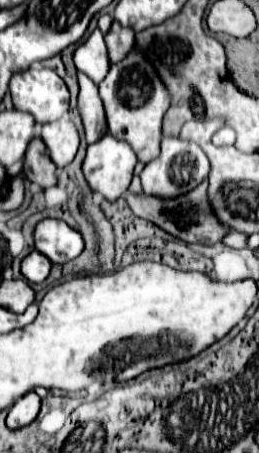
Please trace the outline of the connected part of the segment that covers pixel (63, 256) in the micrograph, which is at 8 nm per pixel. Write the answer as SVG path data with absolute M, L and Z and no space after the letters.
M55 218L39 220L33 230L33 240L35 250L45 254L53 264L65 264L83 250L81 234Z

